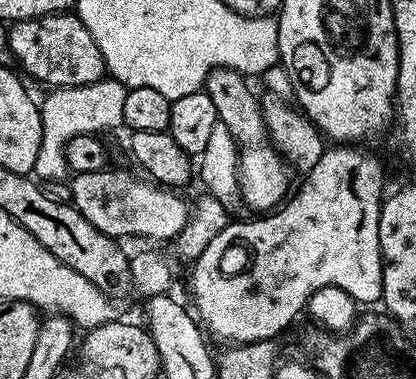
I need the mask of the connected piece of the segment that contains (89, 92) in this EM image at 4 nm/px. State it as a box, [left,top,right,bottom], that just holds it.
[36,76,129,178]

